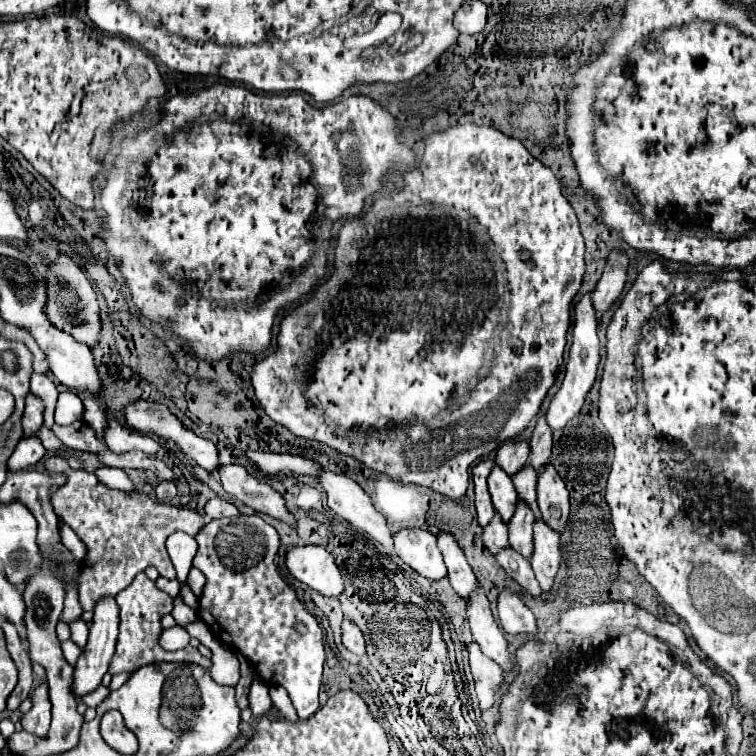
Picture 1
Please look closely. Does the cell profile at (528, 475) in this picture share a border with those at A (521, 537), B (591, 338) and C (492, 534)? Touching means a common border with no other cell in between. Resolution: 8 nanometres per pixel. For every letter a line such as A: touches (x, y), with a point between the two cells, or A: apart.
A: touches (529, 505)
B: apart
C: apart

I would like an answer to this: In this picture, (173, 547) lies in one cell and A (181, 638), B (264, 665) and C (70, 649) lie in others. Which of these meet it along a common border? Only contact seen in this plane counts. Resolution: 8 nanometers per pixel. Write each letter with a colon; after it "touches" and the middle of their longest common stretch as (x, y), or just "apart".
A: apart
B: touches (196, 551)
C: apart

